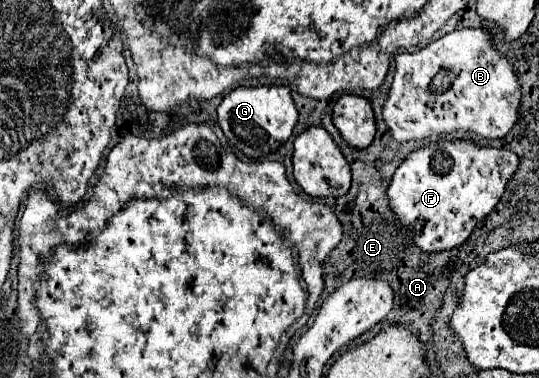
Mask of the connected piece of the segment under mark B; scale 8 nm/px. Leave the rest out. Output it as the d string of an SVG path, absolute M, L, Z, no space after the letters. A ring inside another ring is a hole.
M462 28L442 36L436 42L430 42L420 52L398 54L396 56L396 74L390 86L388 100L384 102L384 122L392 132L396 142L410 140L438 140L446 134L462 132L462 134L478 134L486 140L504 138L514 122L518 120L518 104L520 104L520 84L514 74L512 64L494 52L490 34L482 28Z

